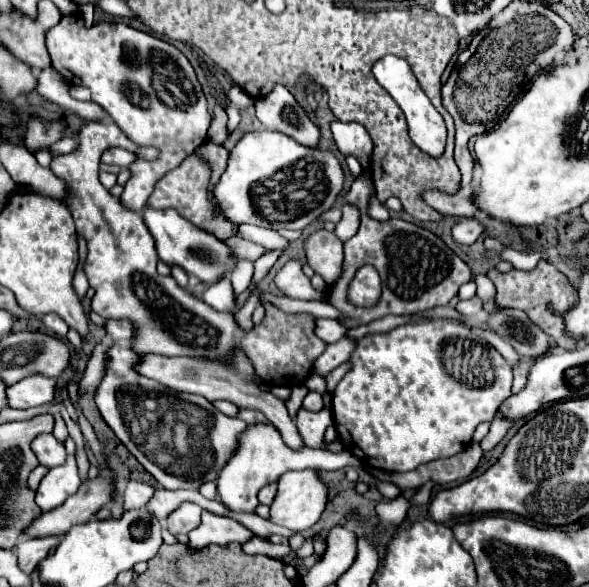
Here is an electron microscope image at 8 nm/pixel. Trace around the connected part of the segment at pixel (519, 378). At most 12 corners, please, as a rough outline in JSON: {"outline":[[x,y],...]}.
{"outline":[[520,359],[514,371],[512,393],[526,385],[530,367],[538,359]]}

